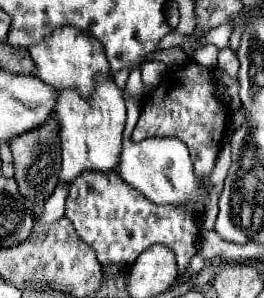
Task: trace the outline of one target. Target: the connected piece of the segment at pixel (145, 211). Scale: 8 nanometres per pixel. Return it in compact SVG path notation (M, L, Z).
M81 173L81 177L71 183L65 217L73 223L77 237L95 251L101 265L119 263L129 267L145 249L161 243L175 251L179 275L183 275L195 255L195 243L199 237L193 213L185 213L185 205L155 205L141 197L141 193L127 185L117 173Z

